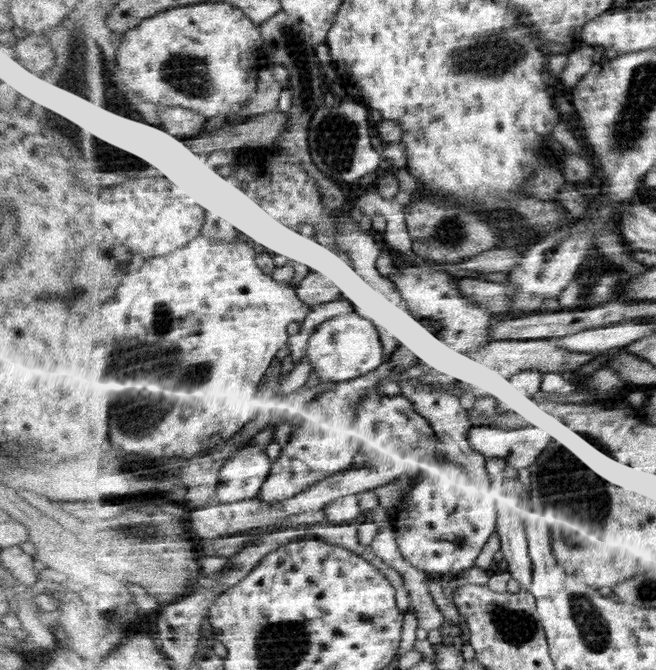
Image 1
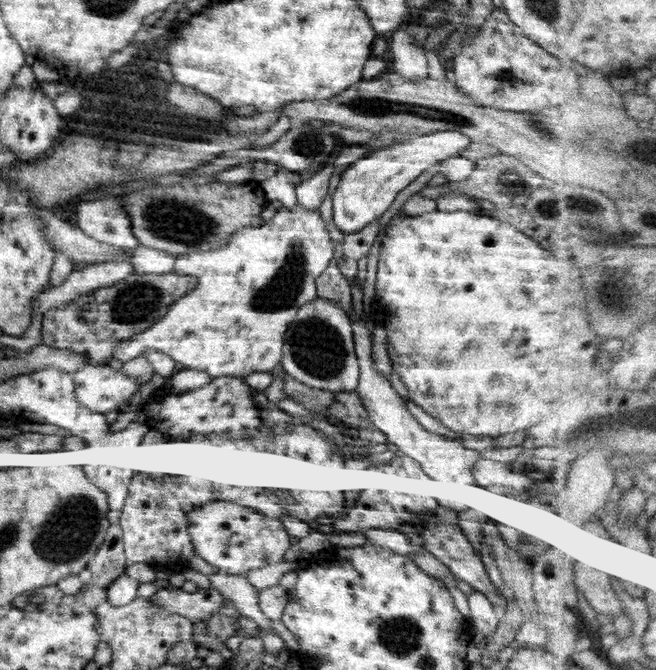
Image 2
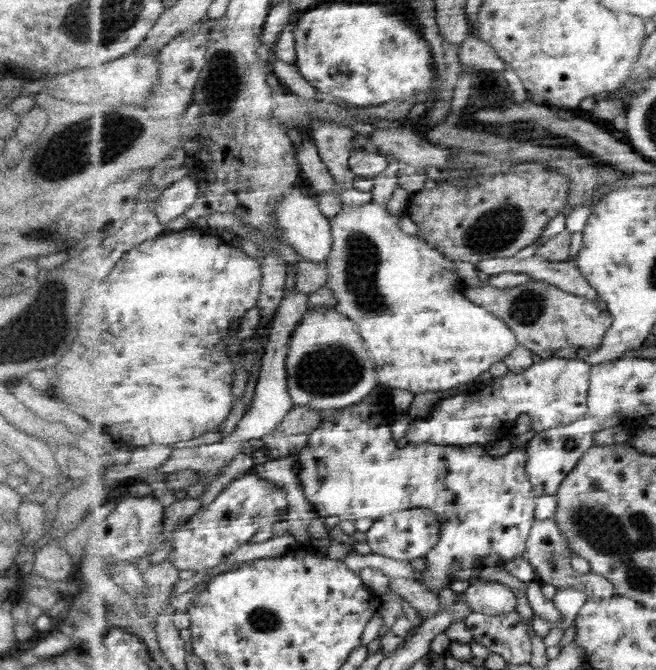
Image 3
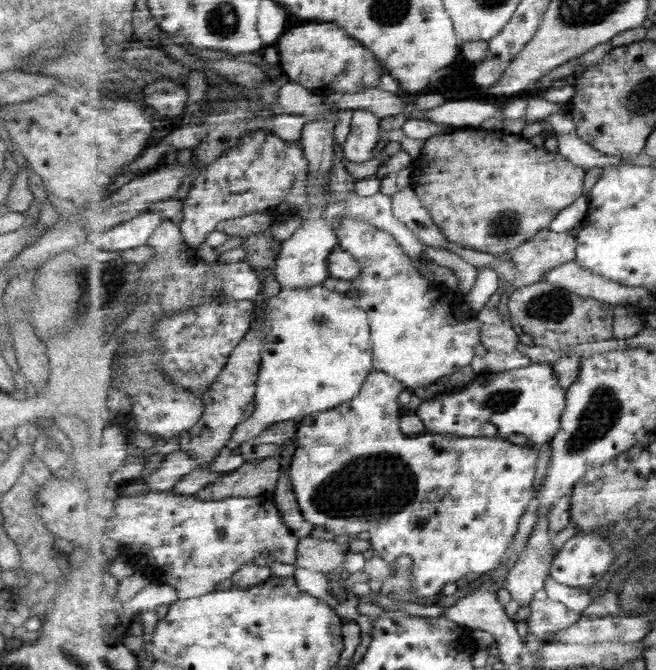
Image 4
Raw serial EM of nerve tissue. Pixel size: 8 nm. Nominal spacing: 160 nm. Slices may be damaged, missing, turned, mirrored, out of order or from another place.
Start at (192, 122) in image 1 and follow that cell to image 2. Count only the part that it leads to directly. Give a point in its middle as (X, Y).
(366, 189)

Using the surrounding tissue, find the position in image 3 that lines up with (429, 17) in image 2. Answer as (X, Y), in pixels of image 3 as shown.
(240, 26)

